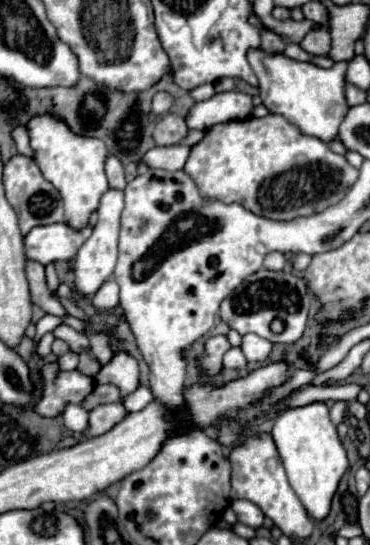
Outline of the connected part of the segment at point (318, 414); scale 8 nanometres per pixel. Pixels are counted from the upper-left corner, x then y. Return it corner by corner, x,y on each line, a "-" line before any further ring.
314,402
308,406
298,406
282,412
274,420
272,438
284,462
290,486
302,500
308,514
316,520
326,518
338,482
342,474
348,470
346,450
342,448
336,426
330,420
328,406
324,402

